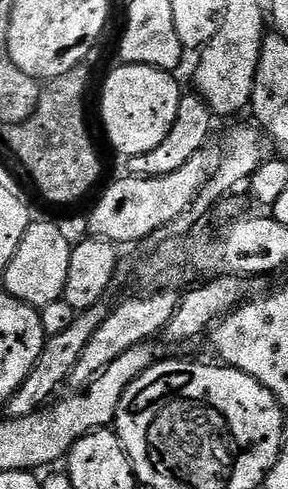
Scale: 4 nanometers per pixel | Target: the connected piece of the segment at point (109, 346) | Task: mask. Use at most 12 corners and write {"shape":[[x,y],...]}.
{"shape":[[171,288],[113,308],[66,380],[83,390],[118,355],[159,338]]}

